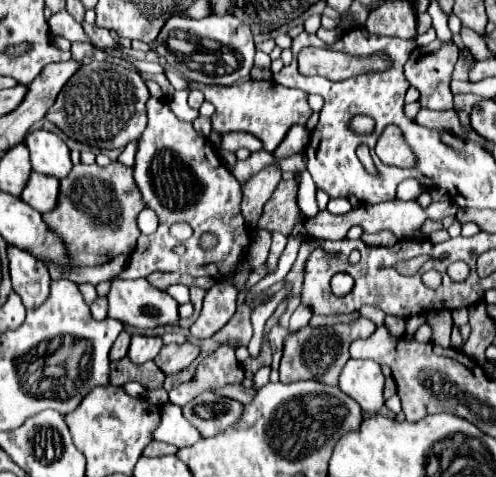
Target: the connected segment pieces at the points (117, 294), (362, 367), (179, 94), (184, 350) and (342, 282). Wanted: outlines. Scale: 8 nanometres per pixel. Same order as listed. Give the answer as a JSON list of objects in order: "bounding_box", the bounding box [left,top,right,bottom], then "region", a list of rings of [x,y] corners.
[{"bounding_box":[107,278,173,328],"region":[[[145,278],[139,280],[113,280],[107,294],[107,316],[121,320],[135,328],[155,328],[173,322],[173,298],[167,292],[159,292]]]},{"bounding_box":[339,360,385,414],"region":[[[349,360],[339,376],[339,388],[347,396],[357,400],[361,410],[367,414],[377,414],[379,408],[383,406],[383,382],[385,382],[385,378],[381,374],[381,366],[371,360]]]},{"bounding_box":[167,90,199,122],"region":[[[186,90],[175,91],[173,95],[167,99],[167,102],[171,110],[173,110],[173,113],[179,119],[193,122],[199,117],[199,112],[188,105],[188,96],[189,92]]]},{"bounding_box":[155,342,201,374],"region":[[[185,342],[185,344],[169,344],[163,346],[161,352],[155,356],[155,364],[159,366],[161,372],[165,374],[175,374],[183,368],[187,368],[197,356],[199,356],[201,348],[197,344]]]},{"bounding_box":[330,274,353,296],"region":[[[335,274],[330,282],[332,293],[336,296],[345,296],[353,288],[353,278],[349,274]]]}]

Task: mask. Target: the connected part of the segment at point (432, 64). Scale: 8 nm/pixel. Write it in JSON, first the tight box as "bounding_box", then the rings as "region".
{"bounding_box":[405,44,459,110],"region":[[[439,44],[435,50],[419,50],[417,60],[407,60],[405,76],[411,86],[421,92],[419,104],[429,110],[453,110],[453,94],[449,90],[451,72],[459,50],[455,44]]]}

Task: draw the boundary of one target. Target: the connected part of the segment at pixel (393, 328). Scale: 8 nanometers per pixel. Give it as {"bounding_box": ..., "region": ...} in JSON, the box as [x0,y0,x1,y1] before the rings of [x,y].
{"bounding_box":[384,315,406,337],"region":[[[387,315],[384,323],[391,336],[400,337],[406,333],[406,318]]]}

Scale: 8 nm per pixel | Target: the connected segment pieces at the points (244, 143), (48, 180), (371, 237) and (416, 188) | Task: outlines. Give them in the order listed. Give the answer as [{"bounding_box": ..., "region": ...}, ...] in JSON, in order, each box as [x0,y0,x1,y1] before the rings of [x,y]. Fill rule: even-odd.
[{"bounding_box":[221,132,263,152],"region":[[[229,132],[223,136],[221,148],[229,150],[229,152],[237,152],[239,148],[249,148],[251,152],[255,152],[255,150],[261,150],[263,144],[257,136],[253,136],[249,132]]]},{"bounding_box":[21,172,59,214],"region":[[[31,172],[21,192],[23,202],[27,202],[31,208],[35,208],[41,214],[55,208],[57,196],[59,196],[59,180],[55,180],[53,176],[37,174],[37,172]]]},{"bounding_box":[361,230,397,246],"region":[[[383,230],[383,232],[373,232],[373,234],[367,234],[367,232],[363,232],[361,234],[361,240],[365,242],[365,244],[369,244],[369,246],[391,246],[391,244],[395,244],[397,242],[397,238],[393,236],[393,232],[387,232],[387,230]]]},{"bounding_box":[397,180,421,200],"region":[[[405,180],[397,188],[397,198],[401,200],[417,200],[419,194],[421,194],[421,184],[417,180]]]}]

